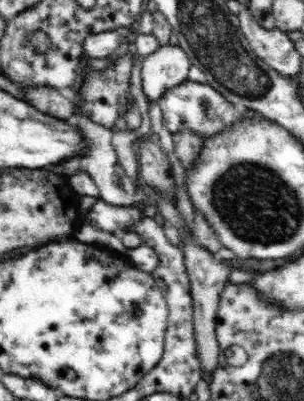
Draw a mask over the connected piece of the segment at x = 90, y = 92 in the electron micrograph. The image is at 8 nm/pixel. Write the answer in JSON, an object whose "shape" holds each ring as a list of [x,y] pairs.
{"shape":[[[125,54],[123,57],[109,58],[109,64],[104,71],[90,71],[82,79],[80,91],[84,93],[82,106],[86,108],[87,116],[95,123],[103,127],[112,129],[117,121],[120,109],[127,110],[127,103],[133,97],[129,92],[131,81],[131,67],[133,67],[133,57]]]}

